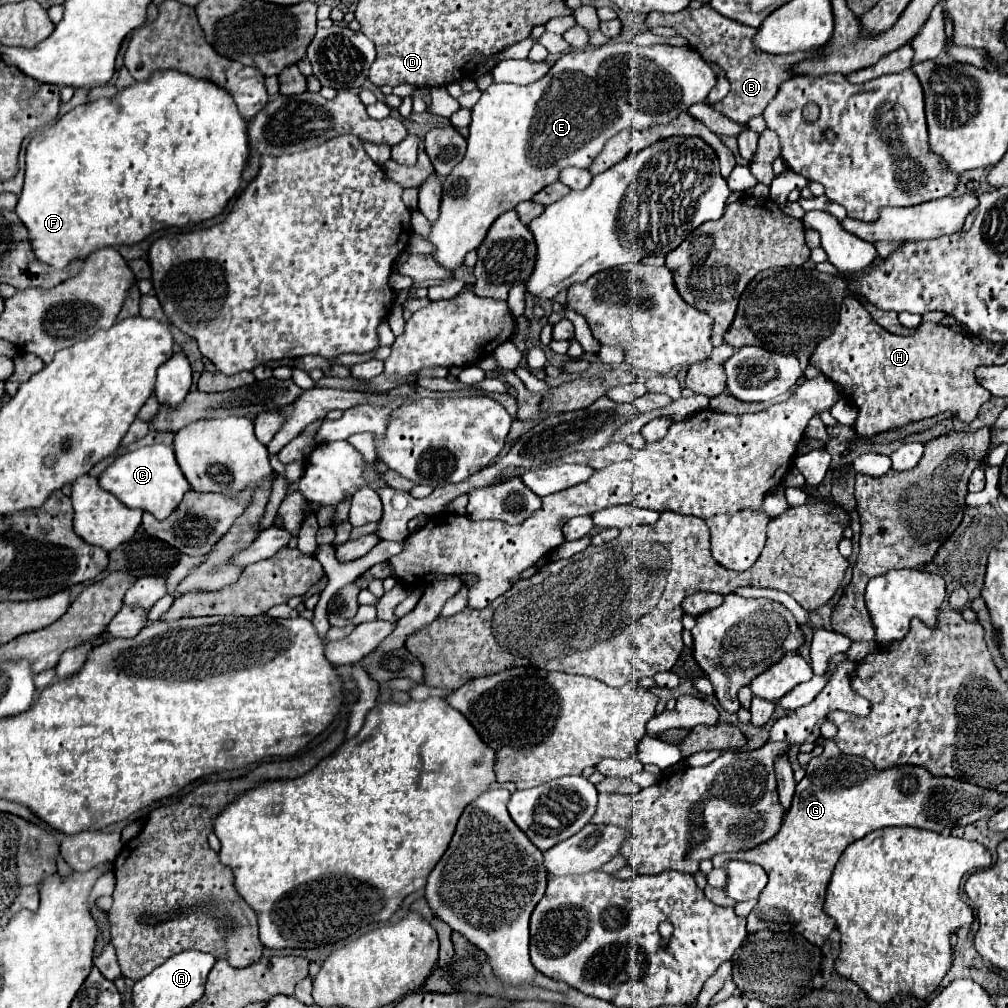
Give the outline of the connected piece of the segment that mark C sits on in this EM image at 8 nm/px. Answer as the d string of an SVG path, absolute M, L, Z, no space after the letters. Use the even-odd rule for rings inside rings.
M150 445L136 451L126 451L102 471L98 481L102 489L116 495L126 507L150 511L156 519L166 519L182 501L186 489L190 489L186 477L178 469L174 449L168 445Z

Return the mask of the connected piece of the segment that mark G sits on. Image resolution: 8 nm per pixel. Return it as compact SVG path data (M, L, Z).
M824 739L824 753L820 757L814 757L806 767L806 777L796 785L794 801L790 811L784 817L784 823L780 831L764 841L762 845L746 851L736 853L722 853L714 855L712 863L714 867L724 865L728 859L744 859L750 863L758 863L768 873L768 885L758 897L758 903L754 907L754 913L748 917L748 931L788 931L788 933L800 933L810 943L822 947L824 941L830 937L830 933L836 929L836 923L830 915L824 913L824 897L828 881L834 873L834 867L846 849L848 843L868 835L874 829L892 827L892 825L912 825L928 831L938 833L950 833L956 825L968 825L982 817L986 817L998 803L1002 803L1004 795L990 793L986 789L978 789L976 785L950 779L950 777L936 777L924 767L916 765L896 765L890 769L876 769L870 765L868 759L844 755L832 739Z

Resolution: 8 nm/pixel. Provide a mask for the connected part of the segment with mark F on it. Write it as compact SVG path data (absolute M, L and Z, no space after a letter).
M176 69L154 71L146 81L136 81L134 85L116 93L112 99L98 99L80 105L78 109L66 113L56 125L32 137L32 141L26 147L26 177L24 177L24 189L20 193L20 201L16 205L16 213L30 231L34 253L38 253L38 259L60 269L68 265L68 261L78 257L82 259L94 249L110 247L110 245L134 245L144 237L148 237L152 231L164 227L184 227L188 223L200 223L220 215L222 209L228 205L228 201L240 193L242 173L246 165L248 165L248 121L240 115L232 95L224 87L218 87L202 77L192 77Z

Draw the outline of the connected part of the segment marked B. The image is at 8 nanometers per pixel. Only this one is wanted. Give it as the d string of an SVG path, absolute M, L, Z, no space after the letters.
M704 3L700 9L686 7L672 15L650 13L644 23L648 29L652 29L656 25L674 27L682 37L688 39L688 43L694 51L698 51L704 59L712 59L714 63L718 63L724 69L724 73L730 81L730 93L722 101L712 105L712 109L716 109L718 113L722 113L728 119L738 121L738 123L748 123L752 117L762 115L762 111L766 109L766 105L772 101L774 93L778 91L778 85L786 81L786 71L794 63L812 57L812 53L770 55L770 53L760 51L752 43L752 37L754 37L752 27L720 15L716 9L712 9L710 3Z

